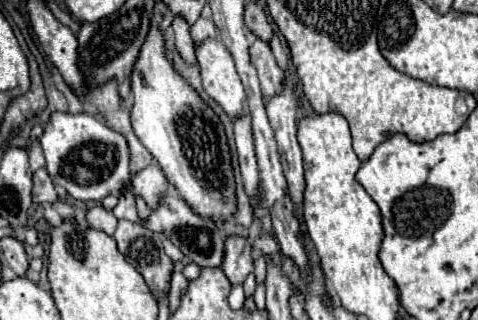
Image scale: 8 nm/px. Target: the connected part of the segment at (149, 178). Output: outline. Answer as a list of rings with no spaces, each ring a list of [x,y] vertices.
[[[151,162],[147,168],[139,170],[135,174],[135,178],[131,180],[131,192],[143,196],[147,206],[155,204],[155,196],[159,196],[159,192],[167,192],[167,190],[169,190],[169,184],[167,184],[161,168],[155,162]]]

